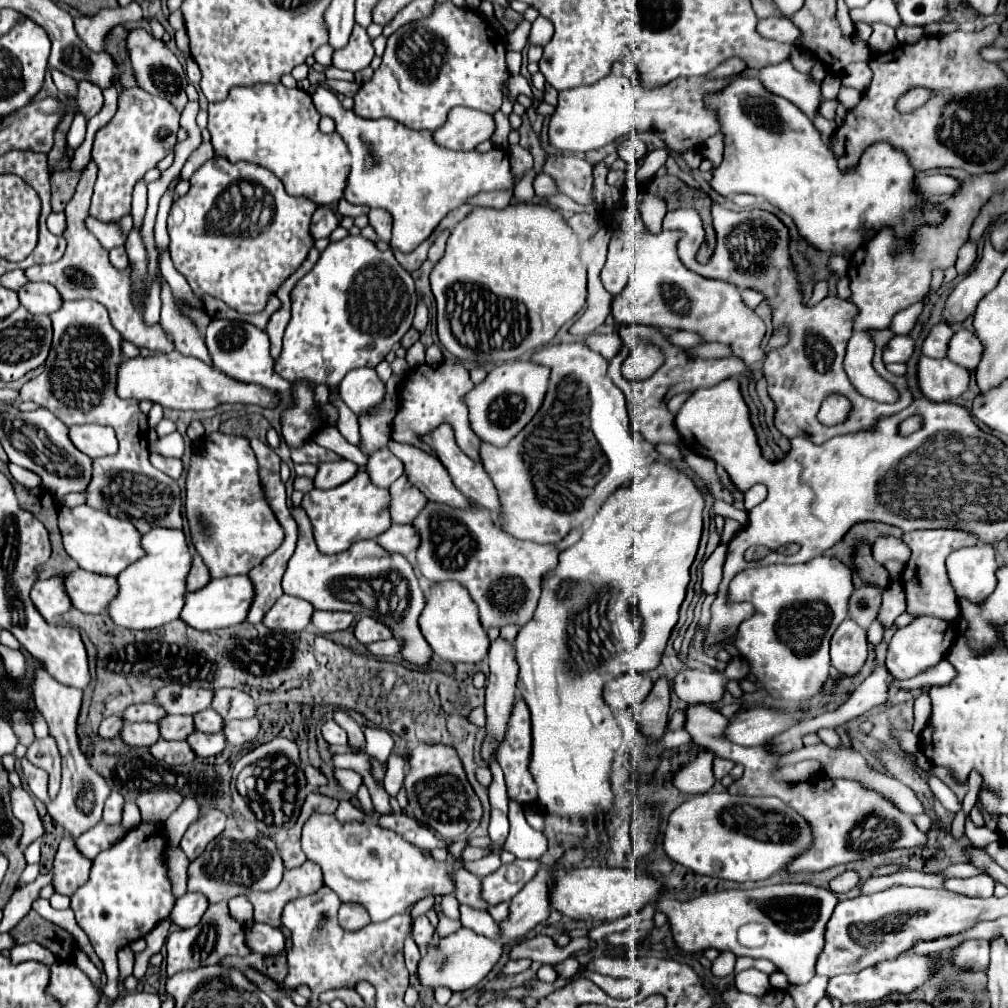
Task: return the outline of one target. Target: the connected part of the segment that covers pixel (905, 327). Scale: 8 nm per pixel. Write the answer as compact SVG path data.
M914 303L914 305L910 305L910 307L906 307L906 309L898 311L898 313L892 317L892 321L890 321L890 327L888 327L888 329L890 329L890 331L894 331L896 335L898 335L898 333L906 335L906 333L914 327L914 323L916 323L916 319L918 319L920 311L922 311L922 303Z

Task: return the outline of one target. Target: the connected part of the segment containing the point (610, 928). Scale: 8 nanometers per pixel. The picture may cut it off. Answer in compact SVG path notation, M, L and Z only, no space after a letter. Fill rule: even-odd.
M644 907L642 911L638 913L632 913L630 917L624 917L624 919L618 919L618 921L612 921L612 923L602 923L600 927L592 929L590 931L590 937L604 937L608 933L620 933L620 931L626 931L626 929L654 929L654 921L652 921L652 915L654 915L654 909L652 907Z

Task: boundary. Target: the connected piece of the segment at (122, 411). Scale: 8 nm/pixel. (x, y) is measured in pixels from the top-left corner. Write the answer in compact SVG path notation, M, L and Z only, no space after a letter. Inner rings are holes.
M90 299L64 301L62 307L50 315L50 319L54 327L54 341L46 359L46 369L38 377L24 383L17 399L6 404L15 406L22 401L34 401L38 407L52 411L64 425L96 423L112 427L120 449L114 455L92 461L86 505L106 511L118 519L130 519L142 535L152 527L182 529L180 487L148 461L146 415L138 409L136 399L120 399L114 391L114 371L118 367L118 359L122 359L122 337L112 327L106 307Z

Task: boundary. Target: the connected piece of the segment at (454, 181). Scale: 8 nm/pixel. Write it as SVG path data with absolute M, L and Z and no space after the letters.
M322 85L312 93L312 103L320 115L336 121L336 131L350 149L350 185L344 199L354 205L386 209L394 221L392 245L398 249L418 247L452 209L464 205L470 197L512 185L510 161L504 149L494 147L488 153L478 153L438 147L428 131L410 131L394 119L370 121L358 117L342 107L334 91Z

